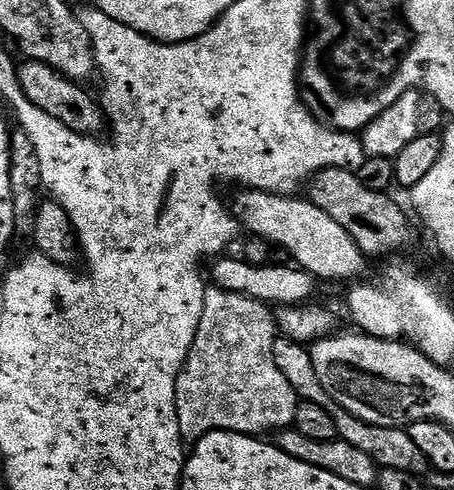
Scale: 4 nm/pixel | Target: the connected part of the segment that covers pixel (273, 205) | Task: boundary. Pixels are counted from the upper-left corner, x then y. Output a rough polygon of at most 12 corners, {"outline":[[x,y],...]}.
{"outline":[[238,191],[235,215],[318,281],[367,257],[308,198]]}

